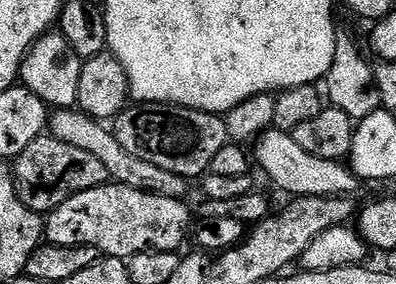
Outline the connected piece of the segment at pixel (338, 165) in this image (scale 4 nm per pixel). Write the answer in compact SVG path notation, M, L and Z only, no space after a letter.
M269 129L255 142L255 165L262 169L279 188L290 193L290 198L299 197L331 197L345 199L357 189L359 179L348 164L331 159L319 159L319 155L311 155L311 151L303 151L299 143L295 143L292 133L284 133L278 129Z

